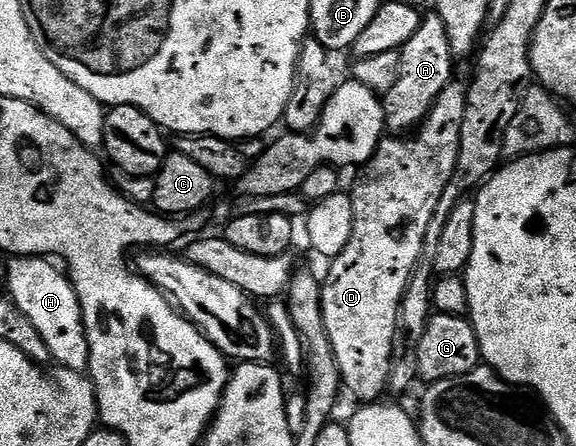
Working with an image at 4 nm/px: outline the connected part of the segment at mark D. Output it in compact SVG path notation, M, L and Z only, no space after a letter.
M458 83L444 86L426 120L418 125L413 134L405 138L383 138L372 159L359 171L362 173L354 189L348 192L354 211L352 238L342 253L329 261L330 273L322 284L322 317L330 345L336 354L336 362L340 366L345 391L351 392L358 402L381 401L390 386L394 339L398 334L398 312L402 309L402 299L414 275L414 267L418 265L424 238L428 234L428 222L432 222L436 206L440 206L444 186L448 186L456 170L468 91L465 83Z

